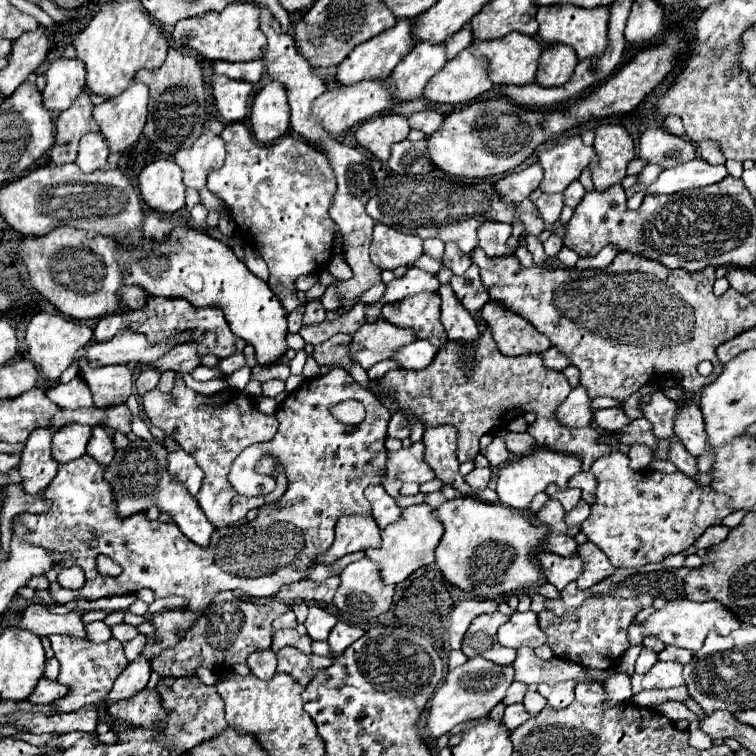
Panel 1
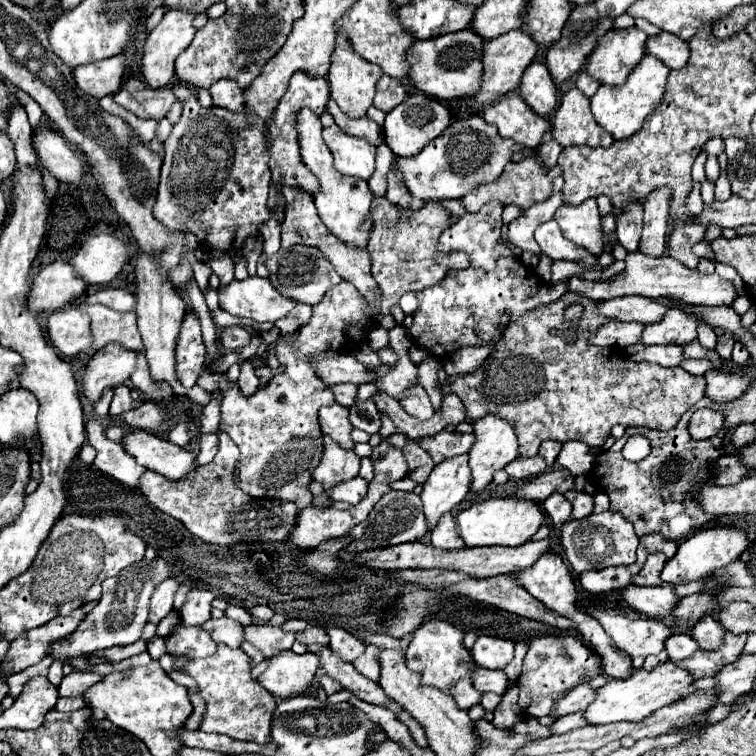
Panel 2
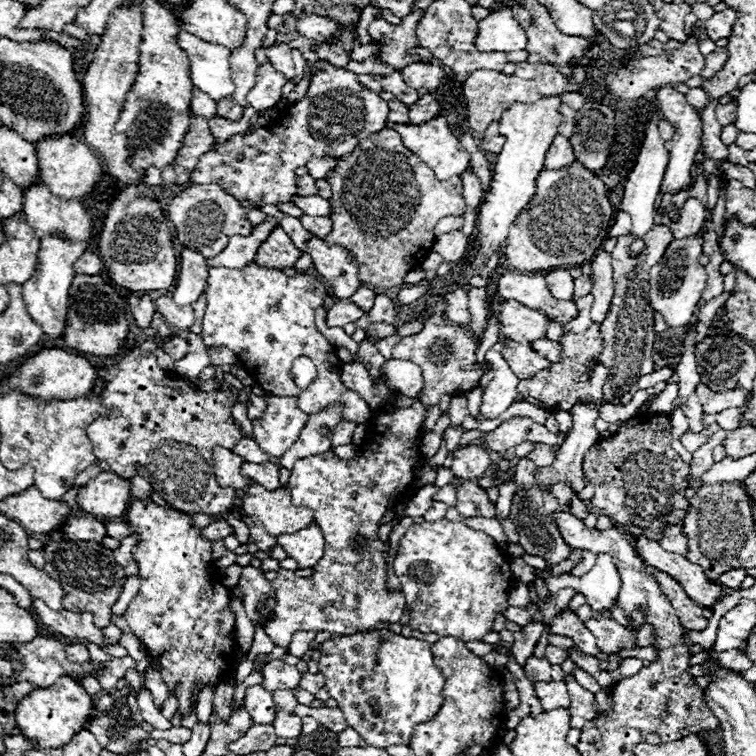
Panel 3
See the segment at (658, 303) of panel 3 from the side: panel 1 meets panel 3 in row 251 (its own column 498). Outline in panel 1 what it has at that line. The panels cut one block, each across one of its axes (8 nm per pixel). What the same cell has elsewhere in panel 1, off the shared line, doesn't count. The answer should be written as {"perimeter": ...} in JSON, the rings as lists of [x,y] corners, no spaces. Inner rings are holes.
{"perimeter":[[[472,658],[466,664],[458,666],[456,670],[450,670],[446,674],[444,684],[434,692],[434,696],[430,700],[432,706],[428,708],[428,714],[420,726],[422,738],[436,740],[442,734],[454,730],[462,722],[488,716],[490,710],[506,696],[508,686],[514,682],[512,676],[514,676],[512,666],[498,666],[484,658]]]}

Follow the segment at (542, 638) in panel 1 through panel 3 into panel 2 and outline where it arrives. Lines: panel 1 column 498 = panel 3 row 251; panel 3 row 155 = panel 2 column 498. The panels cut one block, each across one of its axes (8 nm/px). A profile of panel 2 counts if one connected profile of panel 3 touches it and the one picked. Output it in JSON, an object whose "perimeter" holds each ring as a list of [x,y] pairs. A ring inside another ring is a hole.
{"perimeter":[[[478,636],[472,648],[472,658],[478,666],[484,668],[504,668],[514,658],[514,642],[492,636]]]}

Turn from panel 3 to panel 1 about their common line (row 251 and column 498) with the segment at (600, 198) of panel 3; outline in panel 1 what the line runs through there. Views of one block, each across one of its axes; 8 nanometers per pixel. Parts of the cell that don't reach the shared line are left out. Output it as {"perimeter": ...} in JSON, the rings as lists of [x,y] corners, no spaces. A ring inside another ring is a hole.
{"perimeter":[[[470,496],[448,500],[436,508],[436,516],[444,524],[444,536],[436,548],[436,564],[450,584],[482,600],[506,600],[524,588],[532,590],[546,582],[534,558],[548,534],[544,524],[532,524],[512,508],[478,502]]]}

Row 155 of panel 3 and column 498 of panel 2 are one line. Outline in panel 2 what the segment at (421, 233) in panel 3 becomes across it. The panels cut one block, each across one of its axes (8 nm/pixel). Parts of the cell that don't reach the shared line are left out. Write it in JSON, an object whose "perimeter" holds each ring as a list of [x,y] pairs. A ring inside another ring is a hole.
{"perimeter":[[[566,292],[564,298],[548,306],[538,306],[536,310],[528,312],[524,318],[512,322],[504,332],[504,340],[496,350],[492,350],[482,368],[478,368],[474,374],[448,378],[454,394],[466,406],[466,422],[474,422],[484,414],[496,414],[500,418],[506,418],[516,428],[522,456],[536,456],[538,446],[544,440],[558,440],[558,442],[582,440],[592,448],[596,446],[600,448],[604,446],[612,426],[616,424],[622,424],[626,428],[628,426],[648,426],[656,430],[674,428],[680,416],[704,396],[706,390],[704,376],[688,374],[682,368],[664,368],[650,362],[632,362],[626,356],[626,352],[620,350],[618,346],[602,348],[592,344],[590,336],[596,334],[596,330],[610,320],[608,316],[602,316],[598,308],[600,302],[578,296],[576,292]],[[570,304],[584,306],[582,318],[576,328],[578,340],[574,344],[566,344],[562,338],[568,328],[564,322],[564,308]],[[554,328],[560,332],[558,336],[550,334]]]}

